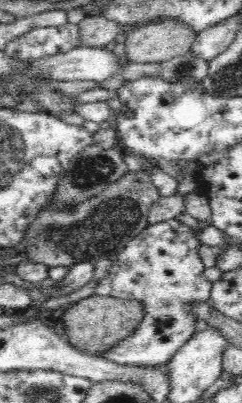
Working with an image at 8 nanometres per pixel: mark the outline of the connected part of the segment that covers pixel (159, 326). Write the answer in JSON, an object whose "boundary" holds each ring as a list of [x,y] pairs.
{"boundary":[[[176,218],[154,225],[148,224],[145,228],[142,234],[136,235],[118,253],[117,259],[113,261],[107,275],[95,287],[95,293],[104,297],[139,301],[144,306],[142,321],[139,328],[130,337],[122,339],[112,349],[102,351],[96,356],[102,356],[102,358],[120,365],[162,367],[194,335],[197,319],[190,310],[190,303],[208,301],[213,283],[204,276],[205,265],[198,254],[198,247],[203,243],[196,237],[195,230],[197,228],[184,225]]]}

